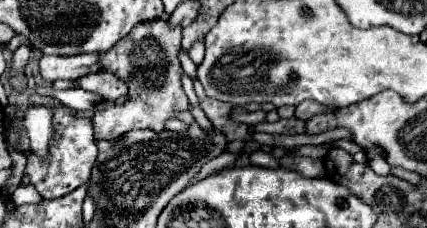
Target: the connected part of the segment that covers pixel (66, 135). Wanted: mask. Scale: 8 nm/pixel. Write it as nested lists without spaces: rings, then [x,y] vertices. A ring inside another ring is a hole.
[[[69,107],[53,109],[51,113],[53,113],[53,131],[49,139],[49,155],[39,157],[31,149],[23,151],[27,157],[25,175],[29,175],[29,181],[43,195],[43,199],[55,199],[85,185],[97,159],[97,137],[91,125],[91,117],[77,117],[75,111]]]

